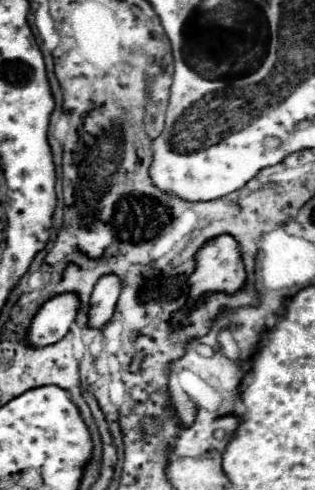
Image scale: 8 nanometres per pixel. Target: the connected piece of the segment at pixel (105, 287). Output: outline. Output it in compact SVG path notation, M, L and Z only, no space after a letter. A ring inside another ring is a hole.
M103 275L97 281L89 299L89 313L87 313L89 327L99 329L113 317L119 291L121 291L121 283L115 275Z

